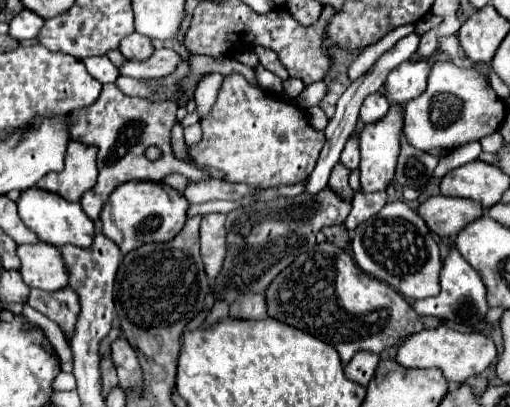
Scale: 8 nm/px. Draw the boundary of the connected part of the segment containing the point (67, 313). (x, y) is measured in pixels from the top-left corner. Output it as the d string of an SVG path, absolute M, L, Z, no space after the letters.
M67 287L67 289L55 291L55 293L33 289L27 303L35 311L39 311L45 317L49 317L51 321L55 321L67 339L73 337L75 321L79 317L79 295L73 289Z

